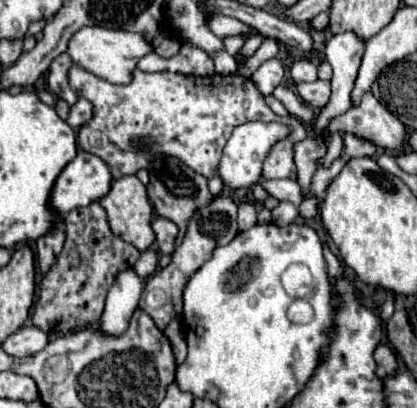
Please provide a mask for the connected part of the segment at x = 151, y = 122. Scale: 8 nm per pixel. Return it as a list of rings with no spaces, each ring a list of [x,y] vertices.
[[[72,66],[68,82],[74,92],[94,104],[94,116],[78,132],[78,144],[82,150],[100,156],[112,170],[114,178],[136,174],[140,168],[148,168],[152,156],[176,156],[198,174],[210,178],[216,174],[222,148],[234,126],[248,120],[278,122],[290,128],[290,136],[280,140],[263,163],[262,178],[296,178],[296,166],[292,160],[292,144],[306,138],[306,130],[294,116],[276,116],[264,102],[250,78],[232,76],[184,76],[172,72],[148,74],[142,70],[132,72],[132,82],[126,86],[112,84],[84,68]]]

